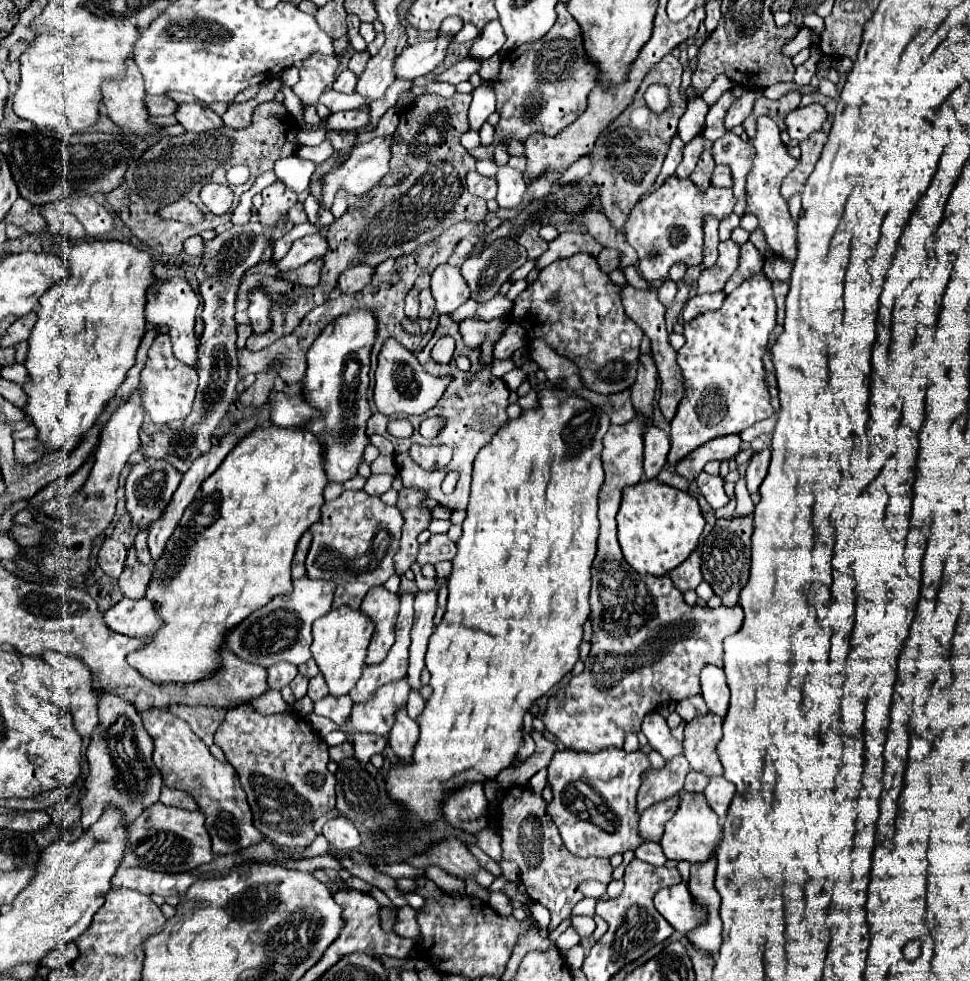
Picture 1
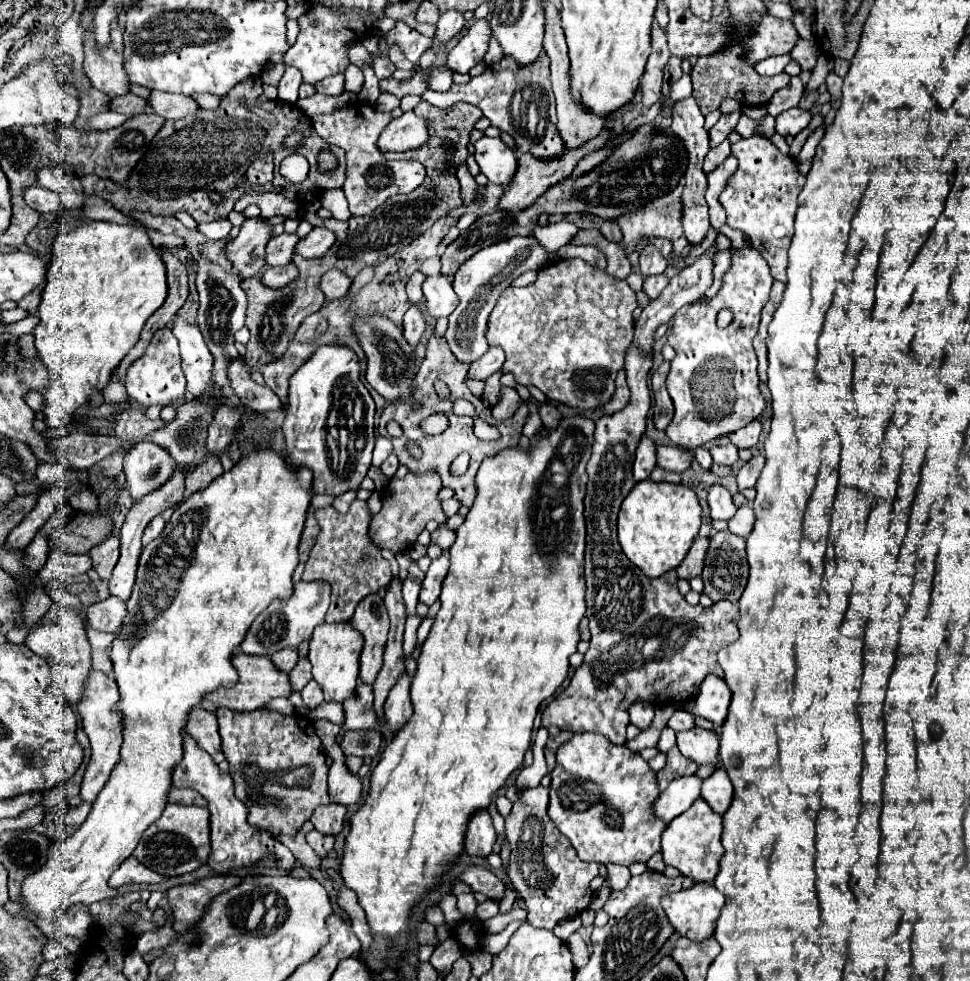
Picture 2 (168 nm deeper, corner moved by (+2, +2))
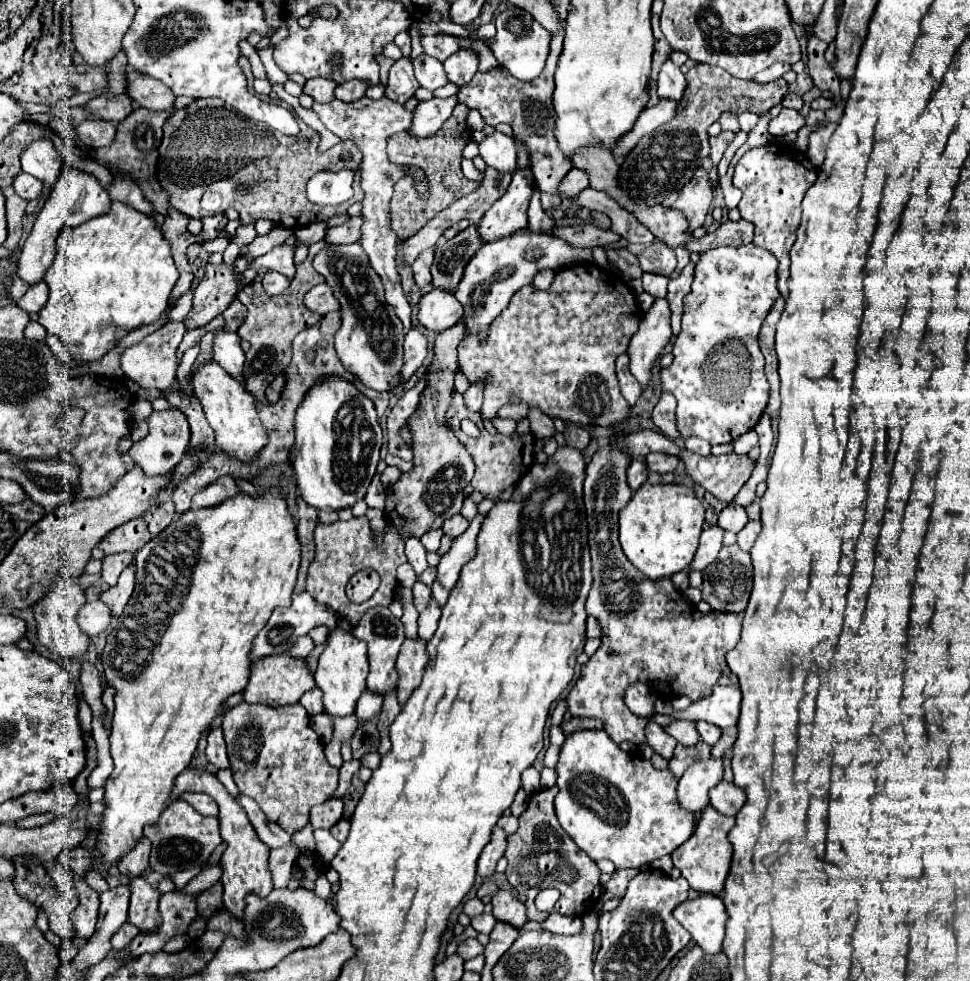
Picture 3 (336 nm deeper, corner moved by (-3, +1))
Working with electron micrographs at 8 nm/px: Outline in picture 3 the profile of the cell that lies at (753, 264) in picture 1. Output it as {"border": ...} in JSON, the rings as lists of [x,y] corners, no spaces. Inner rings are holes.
{"border":[[[690,262],[682,274],[678,278],[672,278],[670,284],[668,284],[668,296],[666,300],[670,302],[670,310],[672,310],[672,330],[674,330],[674,336],[681,330],[681,320],[683,315],[683,302],[684,298],[692,292],[692,282],[694,282],[694,268],[696,264]]]}

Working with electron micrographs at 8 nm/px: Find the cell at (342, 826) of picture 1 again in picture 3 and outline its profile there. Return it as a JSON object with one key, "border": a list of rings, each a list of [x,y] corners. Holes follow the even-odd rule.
{"border":[[[330,798],[318,806],[312,806],[310,810],[310,824],[318,830],[318,828],[324,828],[324,830],[330,830],[340,818],[342,818],[342,800],[340,798]]]}

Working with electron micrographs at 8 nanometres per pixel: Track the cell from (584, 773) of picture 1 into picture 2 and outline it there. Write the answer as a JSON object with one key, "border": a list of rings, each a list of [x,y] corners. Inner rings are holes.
{"border":[[[575,733],[567,743],[557,749],[557,763],[551,771],[551,787],[549,787],[549,817],[557,825],[557,829],[571,841],[577,849],[577,855],[583,861],[595,863],[647,863],[649,857],[661,851],[661,833],[667,827],[667,821],[661,821],[653,813],[653,801],[659,795],[657,775],[649,767],[649,763],[635,751],[625,745],[613,745],[609,739],[597,733]]]}

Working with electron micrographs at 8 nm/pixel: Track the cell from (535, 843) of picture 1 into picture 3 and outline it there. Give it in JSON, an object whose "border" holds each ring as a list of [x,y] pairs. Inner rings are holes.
{"border":[[[552,786],[530,796],[528,808],[518,818],[518,830],[508,836],[508,848],[504,854],[508,860],[508,882],[516,888],[520,896],[526,896],[526,914],[534,922],[544,922],[550,916],[548,912],[538,912],[534,906],[536,894],[544,888],[560,890],[560,900],[554,908],[562,916],[582,916],[600,898],[600,870],[586,854],[582,854],[582,850],[578,850],[578,846],[574,846],[574,842],[558,824],[554,812],[556,794],[558,788]]]}

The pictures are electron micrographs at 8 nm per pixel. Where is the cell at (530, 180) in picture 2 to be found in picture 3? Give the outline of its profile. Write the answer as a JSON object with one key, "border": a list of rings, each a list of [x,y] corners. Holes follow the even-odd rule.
{"border":[[[516,168],[512,182],[506,194],[484,214],[482,222],[478,224],[480,234],[484,234],[484,242],[510,236],[528,224],[528,204],[534,190],[534,178],[530,168]]]}

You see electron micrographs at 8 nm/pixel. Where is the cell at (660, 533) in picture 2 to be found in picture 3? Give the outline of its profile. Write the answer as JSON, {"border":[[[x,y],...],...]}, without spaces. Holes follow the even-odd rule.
{"border":[[[644,482],[632,496],[626,508],[620,510],[620,544],[626,558],[650,580],[658,580],[664,576],[672,576],[686,566],[690,566],[694,552],[698,548],[698,538],[704,526],[704,506],[696,498],[694,490],[682,484],[656,484]]]}

